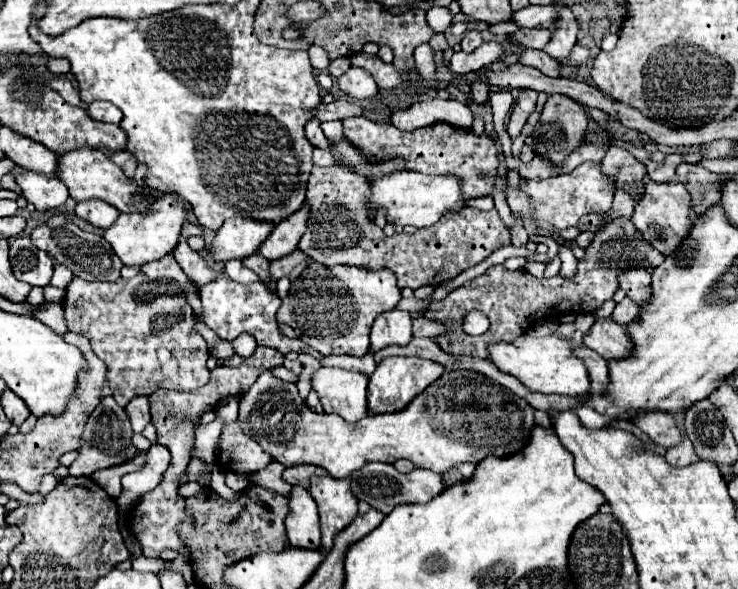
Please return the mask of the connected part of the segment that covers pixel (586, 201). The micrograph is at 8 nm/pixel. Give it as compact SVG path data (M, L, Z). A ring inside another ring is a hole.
M585 162L569 174L559 174L555 178L521 182L521 190L529 196L537 220L545 220L555 228L563 230L575 226L585 214L603 214L611 208L613 202L613 178L601 172L599 162Z

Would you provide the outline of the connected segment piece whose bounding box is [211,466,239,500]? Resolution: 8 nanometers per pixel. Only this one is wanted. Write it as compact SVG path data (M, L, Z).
M213 466L213 478L211 478L211 488L221 496L221 498L237 498L239 492L233 492L231 488L225 486L225 472L221 472L221 468Z

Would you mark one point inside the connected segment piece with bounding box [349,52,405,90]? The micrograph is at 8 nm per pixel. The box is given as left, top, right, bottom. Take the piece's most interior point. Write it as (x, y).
(386, 76)

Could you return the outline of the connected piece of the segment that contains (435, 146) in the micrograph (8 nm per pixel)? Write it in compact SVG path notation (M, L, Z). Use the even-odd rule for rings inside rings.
M365 116L343 120L345 138L365 156L373 158L373 164L383 160L403 158L405 170L421 172L421 174L451 174L459 176L465 200L489 196L497 178L499 158L495 138L489 134L473 134L471 130L453 128L445 122L437 122L427 128L419 128L415 132L397 130L393 124L377 124ZM387 156L387 158L385 158Z

